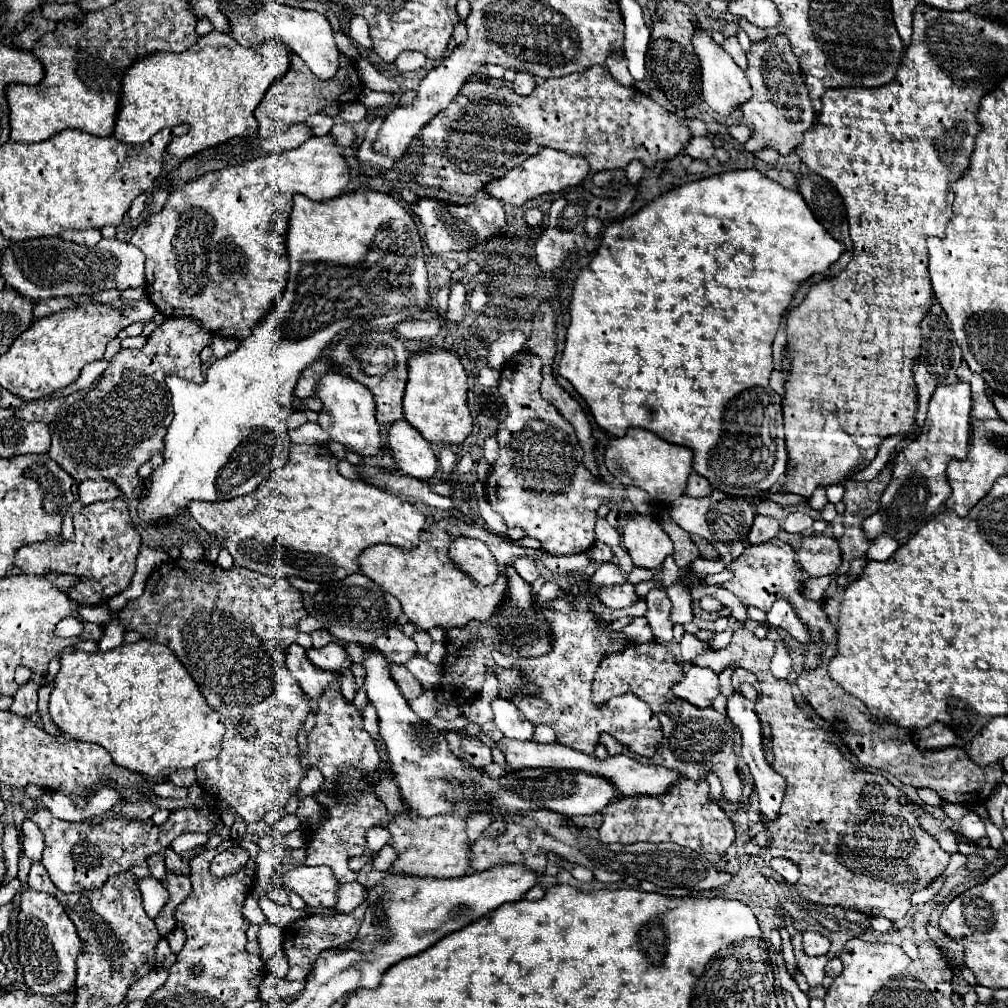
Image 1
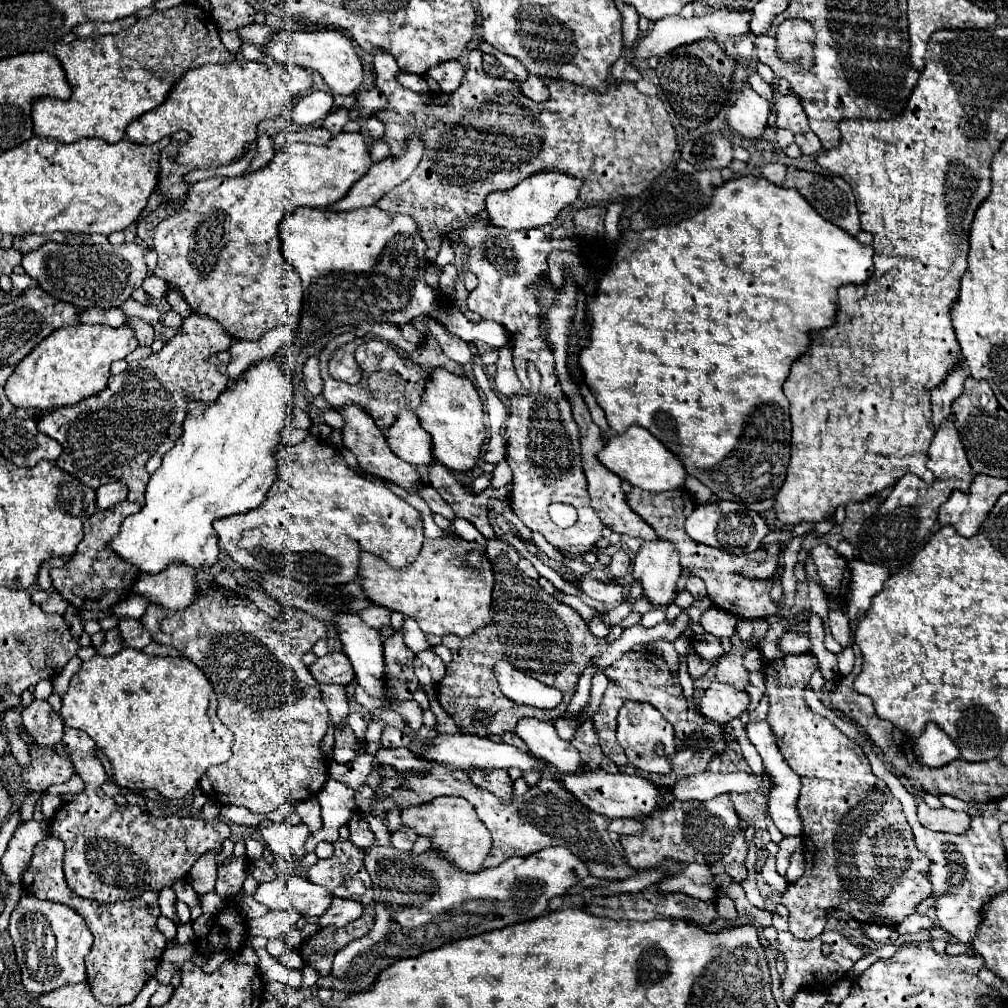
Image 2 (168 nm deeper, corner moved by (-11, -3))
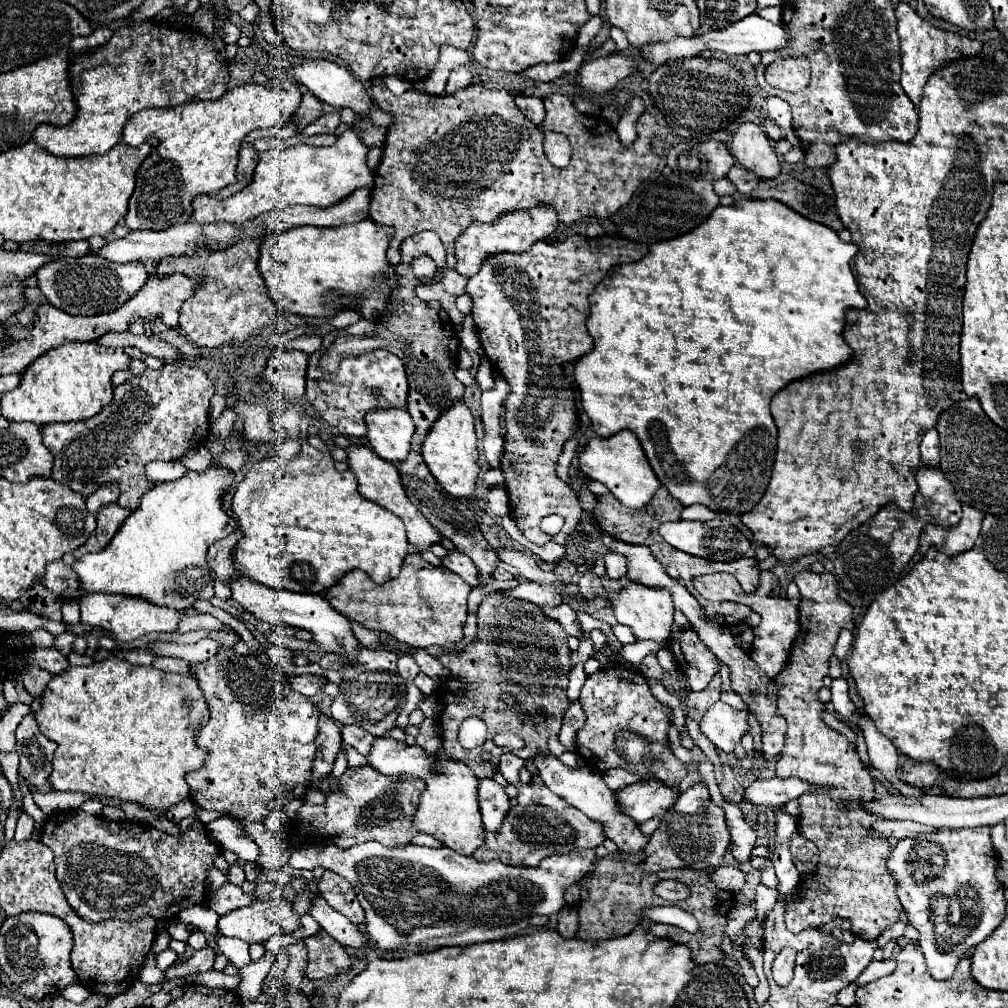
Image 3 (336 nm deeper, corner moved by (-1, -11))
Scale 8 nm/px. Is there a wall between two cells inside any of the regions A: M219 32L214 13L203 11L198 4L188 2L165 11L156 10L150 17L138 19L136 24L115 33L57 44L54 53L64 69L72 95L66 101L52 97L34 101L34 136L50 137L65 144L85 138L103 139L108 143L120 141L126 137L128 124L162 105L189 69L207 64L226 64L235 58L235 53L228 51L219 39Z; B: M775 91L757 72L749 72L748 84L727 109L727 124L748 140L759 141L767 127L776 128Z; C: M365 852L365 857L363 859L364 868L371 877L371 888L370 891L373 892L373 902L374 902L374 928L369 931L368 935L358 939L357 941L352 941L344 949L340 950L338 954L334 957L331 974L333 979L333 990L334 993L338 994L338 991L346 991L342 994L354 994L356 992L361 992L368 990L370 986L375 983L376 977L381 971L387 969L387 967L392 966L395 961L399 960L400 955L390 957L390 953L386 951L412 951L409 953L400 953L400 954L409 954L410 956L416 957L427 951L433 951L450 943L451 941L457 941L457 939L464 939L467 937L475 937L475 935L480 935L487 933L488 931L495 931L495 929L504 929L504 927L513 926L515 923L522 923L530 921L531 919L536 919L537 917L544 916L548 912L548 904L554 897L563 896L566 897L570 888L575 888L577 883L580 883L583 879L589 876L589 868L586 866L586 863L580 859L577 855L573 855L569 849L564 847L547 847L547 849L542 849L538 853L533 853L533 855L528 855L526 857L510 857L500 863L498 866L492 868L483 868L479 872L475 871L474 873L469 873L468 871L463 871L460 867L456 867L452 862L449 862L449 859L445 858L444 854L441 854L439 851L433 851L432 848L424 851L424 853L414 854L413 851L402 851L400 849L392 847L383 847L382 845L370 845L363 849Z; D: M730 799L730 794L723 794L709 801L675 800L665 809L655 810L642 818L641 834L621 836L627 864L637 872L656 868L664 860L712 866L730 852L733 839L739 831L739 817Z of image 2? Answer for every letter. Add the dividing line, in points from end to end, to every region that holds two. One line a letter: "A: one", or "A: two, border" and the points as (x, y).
A: one
B: two, border (748, 83), (768, 104), (766, 120), (768, 126)
C: one
D: one

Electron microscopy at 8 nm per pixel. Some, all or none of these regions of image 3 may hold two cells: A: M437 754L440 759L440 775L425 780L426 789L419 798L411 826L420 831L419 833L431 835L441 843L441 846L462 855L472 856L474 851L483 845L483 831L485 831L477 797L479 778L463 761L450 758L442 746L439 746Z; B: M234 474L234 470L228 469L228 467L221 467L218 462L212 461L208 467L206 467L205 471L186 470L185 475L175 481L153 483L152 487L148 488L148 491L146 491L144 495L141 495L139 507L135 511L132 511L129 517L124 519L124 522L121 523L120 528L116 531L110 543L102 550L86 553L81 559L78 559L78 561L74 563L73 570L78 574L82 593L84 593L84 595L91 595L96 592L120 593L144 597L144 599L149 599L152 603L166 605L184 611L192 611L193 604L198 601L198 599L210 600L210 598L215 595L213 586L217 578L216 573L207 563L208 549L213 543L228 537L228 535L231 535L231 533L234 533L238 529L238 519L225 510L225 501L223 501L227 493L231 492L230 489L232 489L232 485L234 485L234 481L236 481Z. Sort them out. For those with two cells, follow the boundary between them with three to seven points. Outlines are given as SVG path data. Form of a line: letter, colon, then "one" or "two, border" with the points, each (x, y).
A: one
B: one

